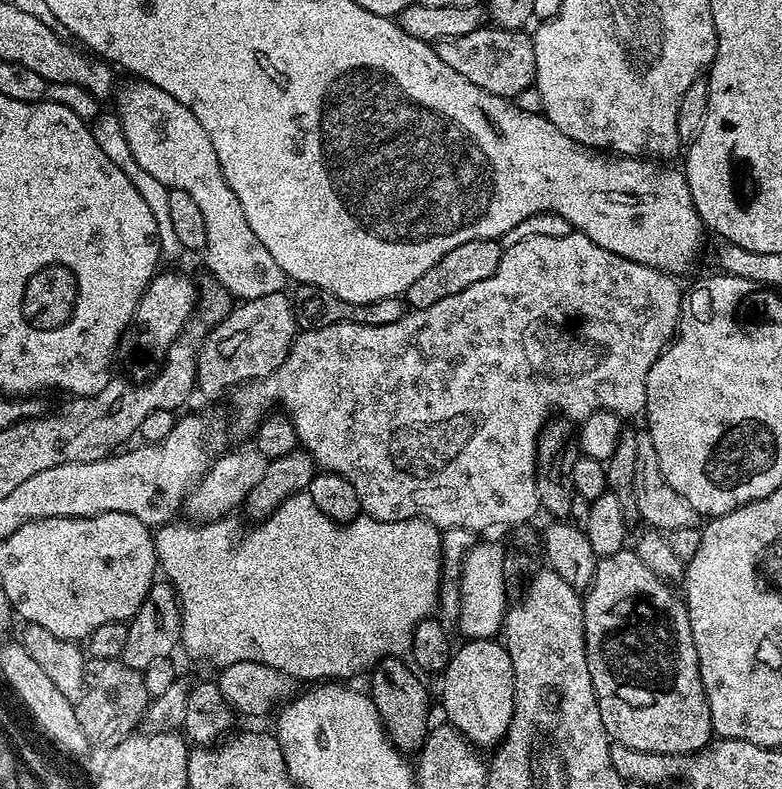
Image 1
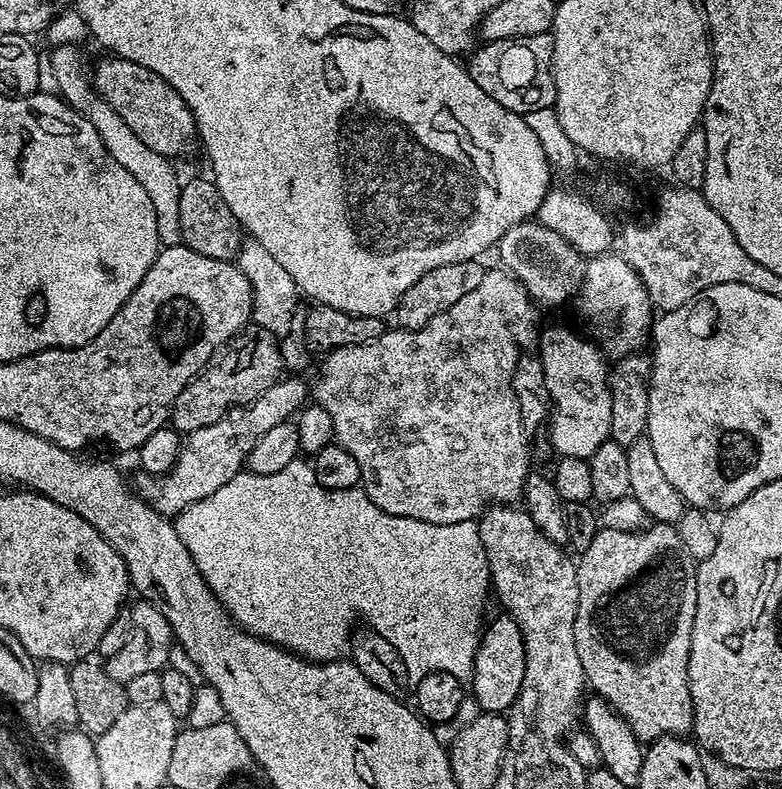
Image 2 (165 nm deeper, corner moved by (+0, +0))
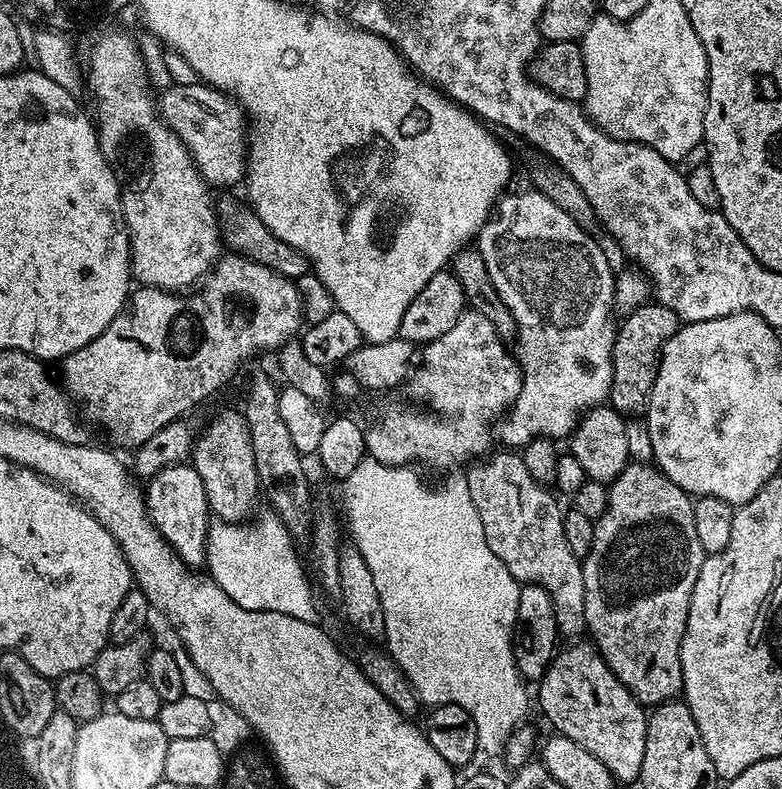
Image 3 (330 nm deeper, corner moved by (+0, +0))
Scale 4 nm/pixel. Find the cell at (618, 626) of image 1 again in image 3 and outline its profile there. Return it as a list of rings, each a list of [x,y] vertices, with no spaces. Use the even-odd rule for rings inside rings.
[[[630,462],[618,474],[618,478],[608,485],[608,509],[595,521],[594,542],[590,546],[590,554],[583,557],[584,585],[586,586],[586,610],[584,611],[584,627],[591,643],[602,654],[606,666],[614,670],[614,674],[634,694],[634,698],[645,706],[664,704],[667,700],[675,700],[681,695],[684,687],[682,678],[682,662],[680,661],[680,647],[686,630],[686,618],[690,610],[690,598],[694,590],[694,582],[698,582],[698,570],[702,570],[705,553],[702,542],[698,542],[698,526],[694,526],[694,500],[670,478],[666,478],[659,468],[648,462]]]

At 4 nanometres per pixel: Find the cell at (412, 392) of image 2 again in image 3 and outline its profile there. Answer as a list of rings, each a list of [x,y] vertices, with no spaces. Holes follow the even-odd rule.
[[[465,310],[458,322],[454,326],[450,326],[450,330],[446,330],[446,334],[442,334],[442,338],[434,338],[430,343],[423,345],[424,361],[419,361],[418,367],[411,373],[410,379],[407,381],[406,389],[416,400],[429,400],[432,408],[436,412],[411,412],[408,408],[388,408],[372,425],[364,428],[364,447],[367,455],[371,459],[377,460],[379,464],[387,464],[389,466],[421,466],[425,464],[428,468],[448,468],[444,470],[456,470],[459,464],[467,465],[469,462],[475,461],[477,458],[483,457],[485,453],[493,447],[494,444],[494,425],[518,398],[520,393],[520,377],[522,369],[516,361],[515,355],[506,349],[505,341],[500,339],[500,335],[496,333],[496,328],[490,322],[490,318],[486,318],[486,314],[478,314],[471,310]]]

